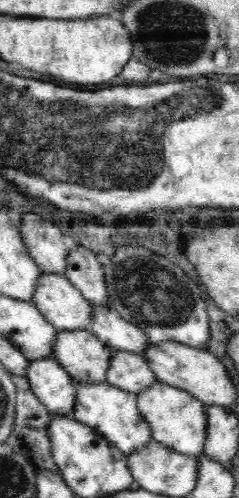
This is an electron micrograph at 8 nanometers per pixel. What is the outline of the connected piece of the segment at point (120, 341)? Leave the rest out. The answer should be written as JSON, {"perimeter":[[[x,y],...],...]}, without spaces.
{"perimeter":[[[93,304],[91,330],[112,350],[142,354],[149,346],[146,333],[122,318],[115,309]]]}

